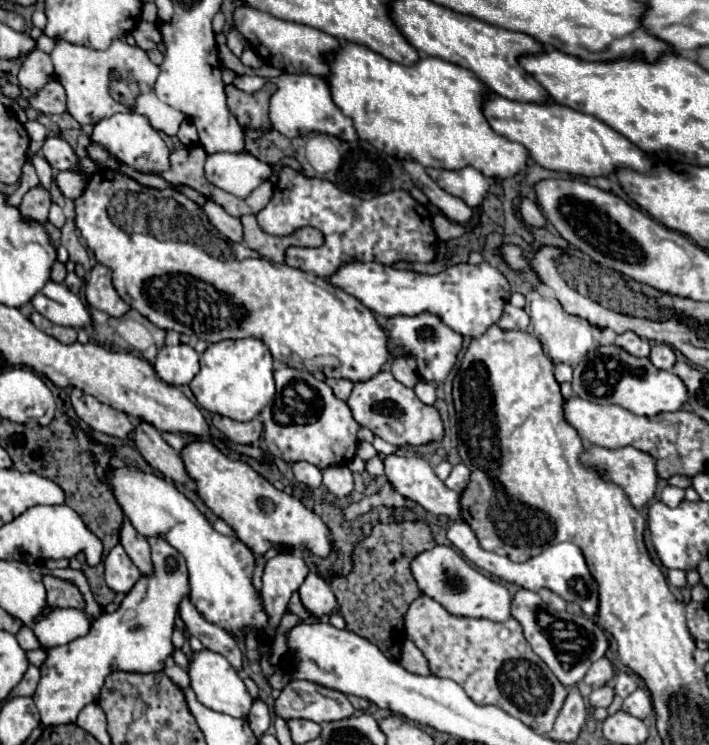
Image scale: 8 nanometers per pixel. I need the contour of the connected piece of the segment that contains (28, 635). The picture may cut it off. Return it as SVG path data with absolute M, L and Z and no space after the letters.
M24 626L24 628L20 630L20 634L16 634L16 640L18 640L18 644L20 644L24 650L38 650L38 648L40 648L38 638L32 634L32 630L30 630L28 626Z

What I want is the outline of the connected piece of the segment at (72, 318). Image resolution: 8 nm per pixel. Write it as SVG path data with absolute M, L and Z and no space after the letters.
M48 282L44 290L32 298L32 306L36 312L46 316L50 322L56 322L58 326L84 328L90 322L90 314L86 312L80 298L64 284Z

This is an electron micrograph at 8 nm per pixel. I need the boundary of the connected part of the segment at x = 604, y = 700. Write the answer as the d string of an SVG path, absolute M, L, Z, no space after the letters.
M606 684L606 686L602 686L602 688L592 690L592 694L590 694L590 704L592 704L594 708L598 708L598 706L608 708L608 706L612 704L612 696L614 696L614 690L612 690L610 684Z

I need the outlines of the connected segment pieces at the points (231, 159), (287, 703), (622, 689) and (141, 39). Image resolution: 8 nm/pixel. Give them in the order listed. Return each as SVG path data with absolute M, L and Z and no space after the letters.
M216 152L206 160L206 178L236 198L248 198L270 174L272 168L250 152Z
M292 680L276 700L276 714L286 720L304 718L320 724L350 718L354 708L338 690L308 680Z
M620 672L620 674L616 676L616 680L614 680L614 690L616 690L616 694L622 696L622 698L626 698L628 694L632 694L632 690L636 690L636 688L638 688L636 680L634 680L630 674L626 674L626 672Z
M138 22L138 26L132 30L132 36L142 50L152 50L160 42L160 32L156 24L150 22Z

